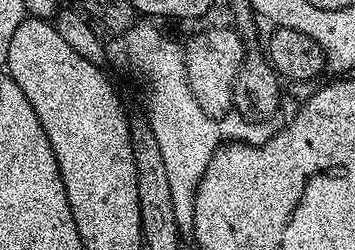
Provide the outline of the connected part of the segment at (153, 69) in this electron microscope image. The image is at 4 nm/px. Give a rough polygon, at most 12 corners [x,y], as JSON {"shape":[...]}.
{"shape":[[152,20],[126,31],[128,58],[148,81],[175,225],[192,225],[196,174],[217,151],[181,43]]}

